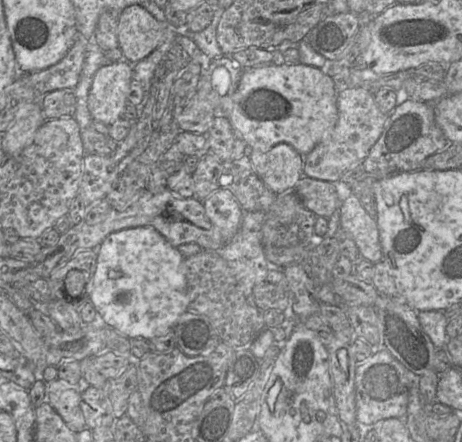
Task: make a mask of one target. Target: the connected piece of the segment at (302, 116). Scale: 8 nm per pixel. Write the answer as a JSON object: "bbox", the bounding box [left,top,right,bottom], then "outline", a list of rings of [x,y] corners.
{"bbox":[222,63,338,156],"outline":[[[301,63],[243,69],[236,90],[223,100],[222,116],[228,119],[250,150],[266,152],[276,144],[287,143],[305,156],[336,124],[338,92],[335,82],[324,70]]]}

